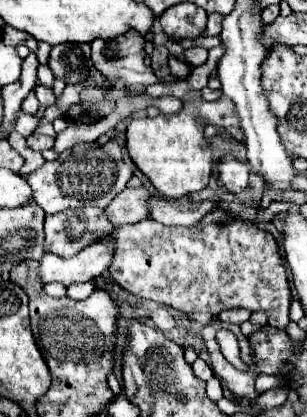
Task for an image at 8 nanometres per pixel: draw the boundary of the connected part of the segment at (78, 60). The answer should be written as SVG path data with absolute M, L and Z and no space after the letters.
M56 45L52 47L48 65L56 79L64 83L82 83L92 73L90 45Z

